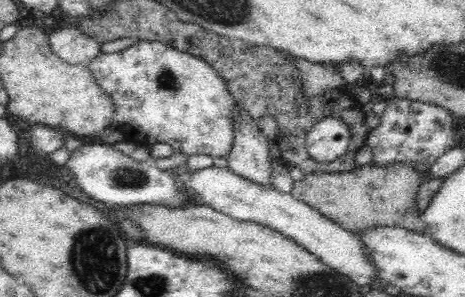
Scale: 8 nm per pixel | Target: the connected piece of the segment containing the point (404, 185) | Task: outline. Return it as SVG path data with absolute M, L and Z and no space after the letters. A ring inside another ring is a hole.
M371 162L349 171L304 173L302 179L292 182L290 193L349 232L375 227L403 227L423 233L426 227L421 212L412 207L413 197L422 182L421 169L412 168L407 163L376 166Z

